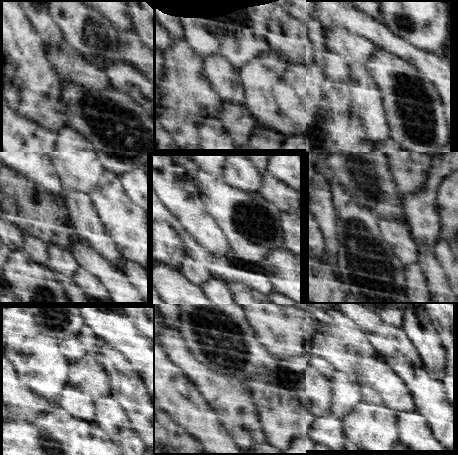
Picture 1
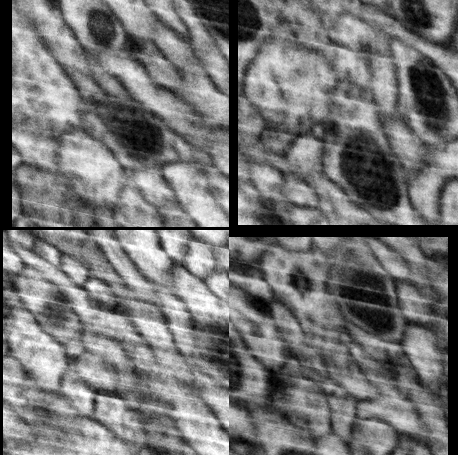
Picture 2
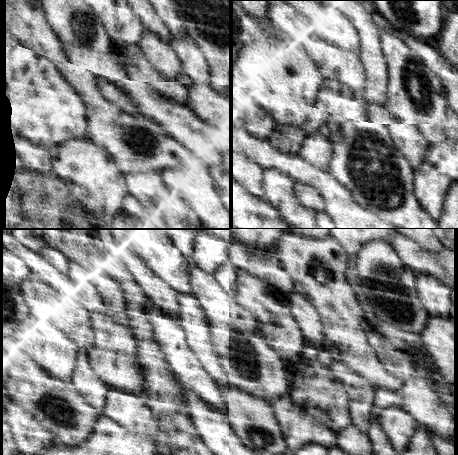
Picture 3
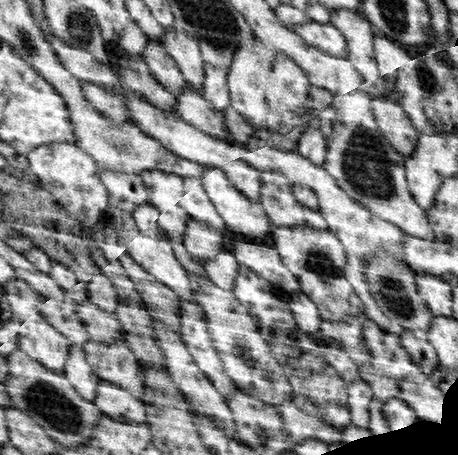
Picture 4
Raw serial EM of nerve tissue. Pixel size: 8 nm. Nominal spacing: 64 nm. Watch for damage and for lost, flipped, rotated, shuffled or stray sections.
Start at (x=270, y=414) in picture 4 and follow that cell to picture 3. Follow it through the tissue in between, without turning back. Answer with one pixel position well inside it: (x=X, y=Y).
(x=252, y=419)

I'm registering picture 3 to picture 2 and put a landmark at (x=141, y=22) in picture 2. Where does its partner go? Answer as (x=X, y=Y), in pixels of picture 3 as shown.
(x=124, y=25)

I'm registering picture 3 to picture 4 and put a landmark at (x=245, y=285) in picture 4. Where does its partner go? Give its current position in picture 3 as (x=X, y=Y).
(x=245, y=289)

